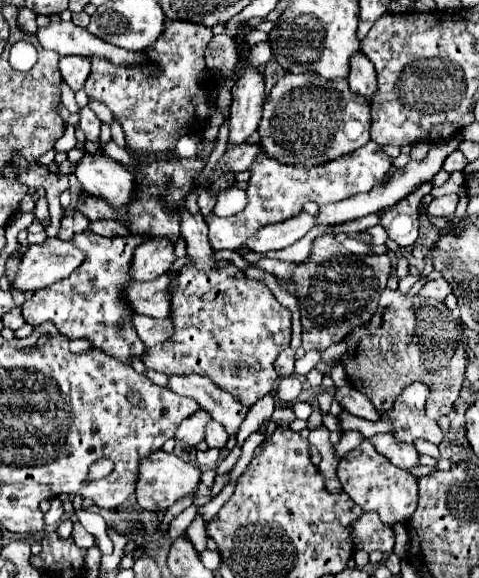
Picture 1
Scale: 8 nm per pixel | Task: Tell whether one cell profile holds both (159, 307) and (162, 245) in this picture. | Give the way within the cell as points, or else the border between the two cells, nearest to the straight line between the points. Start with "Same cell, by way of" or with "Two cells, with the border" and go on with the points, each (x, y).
Two cells, with the border (131, 280), (143, 282), (152, 281), (152, 279), (157, 279), (158, 277), (161, 277), (163, 274), (169, 272)

